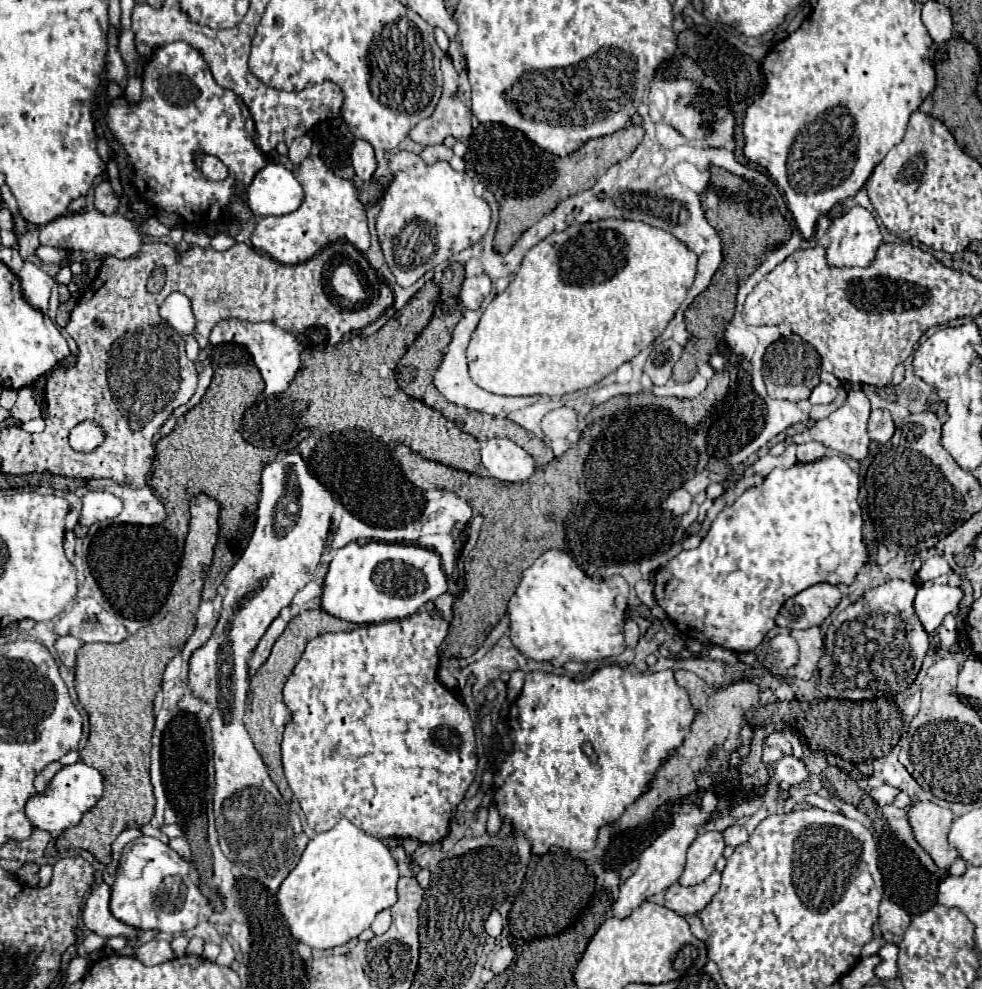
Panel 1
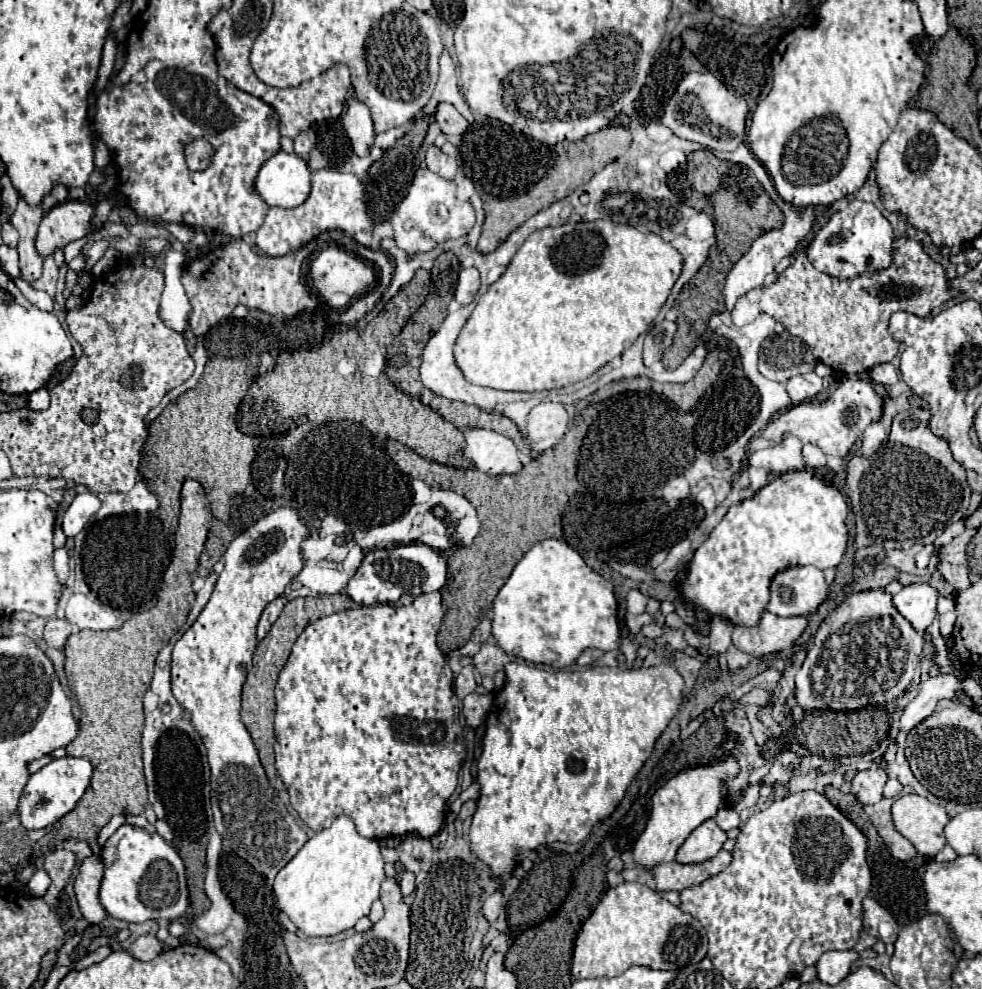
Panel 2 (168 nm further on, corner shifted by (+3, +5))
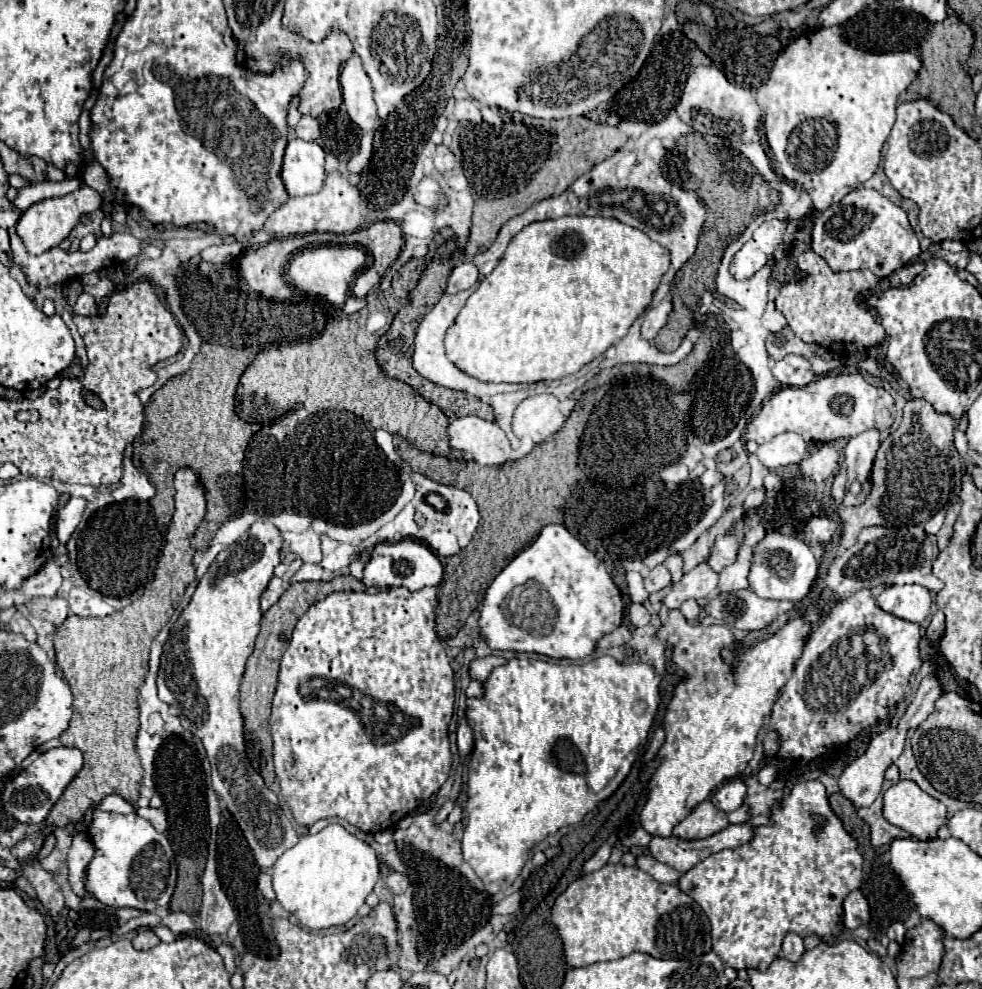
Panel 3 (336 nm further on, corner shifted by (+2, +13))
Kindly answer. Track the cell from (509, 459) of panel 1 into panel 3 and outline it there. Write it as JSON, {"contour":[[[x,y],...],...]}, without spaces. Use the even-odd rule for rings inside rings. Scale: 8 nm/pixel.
{"contour":[[[475,415],[459,417],[449,423],[449,443],[453,449],[461,451],[466,461],[476,461],[481,465],[503,465],[513,459],[513,449],[507,435],[493,421],[485,421]]]}

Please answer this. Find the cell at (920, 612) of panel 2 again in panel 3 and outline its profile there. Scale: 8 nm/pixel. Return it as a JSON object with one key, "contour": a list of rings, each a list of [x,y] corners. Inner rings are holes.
{"contour":[[[891,585],[877,597],[877,603],[887,613],[913,623],[923,623],[923,619],[929,615],[933,597],[919,585]]]}

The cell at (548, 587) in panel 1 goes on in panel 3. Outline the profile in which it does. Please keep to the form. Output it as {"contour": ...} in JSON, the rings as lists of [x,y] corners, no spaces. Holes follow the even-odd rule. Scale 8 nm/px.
{"contour":[[[547,525],[537,541],[523,549],[489,585],[481,607],[479,627],[491,649],[541,653],[551,659],[583,659],[595,651],[595,643],[615,631],[623,619],[621,593],[605,565],[563,525]]]}

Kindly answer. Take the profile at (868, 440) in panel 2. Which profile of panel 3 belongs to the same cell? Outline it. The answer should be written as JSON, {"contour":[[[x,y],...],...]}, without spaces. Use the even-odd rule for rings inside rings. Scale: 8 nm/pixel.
{"contour":[[[867,429],[861,435],[853,437],[845,447],[845,467],[847,467],[847,491],[845,503],[859,505],[863,503],[863,495],[869,491],[869,471],[879,449],[879,429]]]}

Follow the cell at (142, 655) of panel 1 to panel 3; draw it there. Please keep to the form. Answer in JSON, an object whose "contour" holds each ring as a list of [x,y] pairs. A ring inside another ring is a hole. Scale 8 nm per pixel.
{"contour":[[[185,467],[175,473],[175,513],[167,531],[161,561],[147,593],[109,617],[69,617],[55,633],[57,665],[61,667],[73,691],[73,721],[59,737],[67,747],[83,751],[83,771],[69,783],[49,817],[55,827],[79,823],[83,815],[95,809],[105,795],[121,795],[125,801],[139,801],[143,779],[141,759],[135,739],[139,731],[139,687],[149,667],[149,647],[157,633],[175,613],[185,589],[195,581],[191,537],[205,517],[205,489],[193,469]]]}

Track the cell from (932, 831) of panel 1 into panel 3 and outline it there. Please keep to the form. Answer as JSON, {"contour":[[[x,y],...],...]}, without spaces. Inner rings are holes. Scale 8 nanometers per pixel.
{"contour":[[[897,781],[883,795],[883,815],[885,815],[885,819],[889,823],[893,823],[895,827],[901,827],[911,837],[921,839],[921,841],[929,841],[929,839],[935,839],[939,827],[945,825],[945,821],[947,821],[947,807],[941,801],[933,799],[931,795],[927,795],[925,791],[921,791],[915,783],[911,783],[911,781]]]}

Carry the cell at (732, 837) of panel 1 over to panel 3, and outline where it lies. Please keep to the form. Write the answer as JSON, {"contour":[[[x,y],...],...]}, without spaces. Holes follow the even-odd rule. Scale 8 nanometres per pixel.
{"contour":[[[741,779],[729,781],[729,783],[721,785],[717,791],[713,791],[711,803],[713,803],[717,809],[721,809],[721,811],[731,813],[731,811],[735,811],[735,809],[741,807],[741,803],[743,803],[743,799],[745,799],[745,791],[747,791],[747,789],[745,789],[745,783],[743,783]]]}

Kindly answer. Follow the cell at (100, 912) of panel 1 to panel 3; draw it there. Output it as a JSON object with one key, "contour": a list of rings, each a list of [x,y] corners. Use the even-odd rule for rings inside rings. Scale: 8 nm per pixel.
{"contour":[[[77,833],[73,837],[73,845],[69,849],[69,857],[67,857],[67,865],[69,865],[69,883],[75,895],[79,897],[87,897],[87,889],[85,889],[85,877],[87,877],[87,867],[91,863],[91,859],[95,857],[95,847],[89,839],[87,833]]]}

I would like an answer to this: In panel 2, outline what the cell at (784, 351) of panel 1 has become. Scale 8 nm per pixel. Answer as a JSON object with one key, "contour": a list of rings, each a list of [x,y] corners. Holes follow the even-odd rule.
{"contour":[[[790,333],[780,337],[770,337],[760,347],[758,369],[764,377],[772,381],[788,381],[794,375],[808,373],[816,367],[816,357],[812,351]]]}

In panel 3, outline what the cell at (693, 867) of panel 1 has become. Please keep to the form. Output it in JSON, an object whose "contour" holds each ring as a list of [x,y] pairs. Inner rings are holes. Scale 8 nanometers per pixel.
{"contour":[[[703,801],[691,811],[691,815],[685,821],[681,821],[675,827],[673,835],[685,841],[693,841],[693,839],[711,837],[727,827],[729,827],[727,815],[719,811],[711,801]]]}

